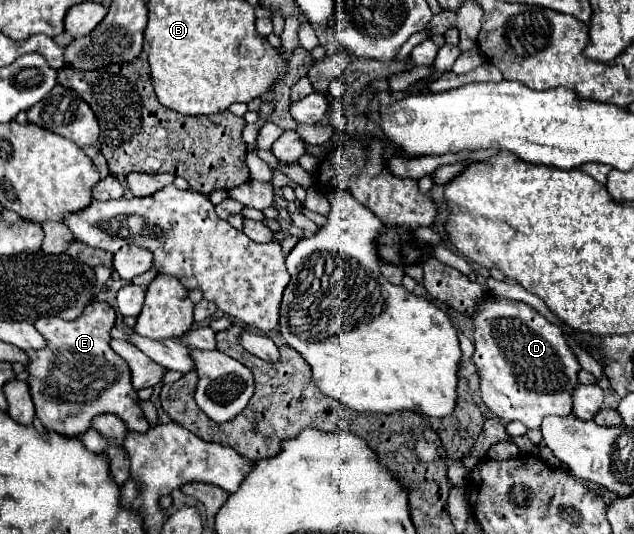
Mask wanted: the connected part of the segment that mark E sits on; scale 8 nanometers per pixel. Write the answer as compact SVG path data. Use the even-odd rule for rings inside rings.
M93 301L75 321L59 317L41 317L35 321L37 331L47 339L47 349L27 351L31 365L29 389L37 409L37 419L55 433L75 437L89 429L89 421L97 415L117 415L129 431L147 433L151 429L143 411L137 405L131 373L123 357L109 345L109 331L115 323L115 311L107 303ZM69 381L69 383L65 383Z

